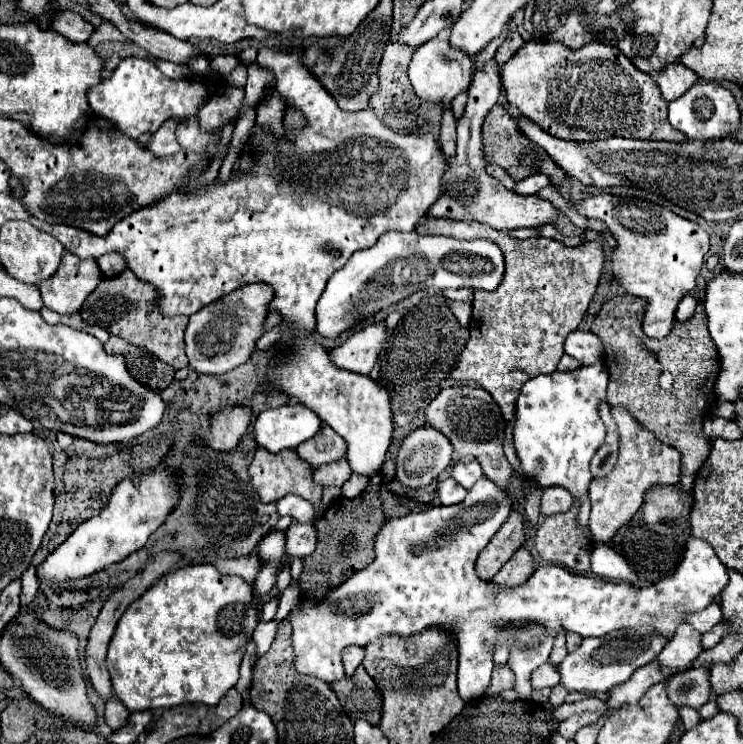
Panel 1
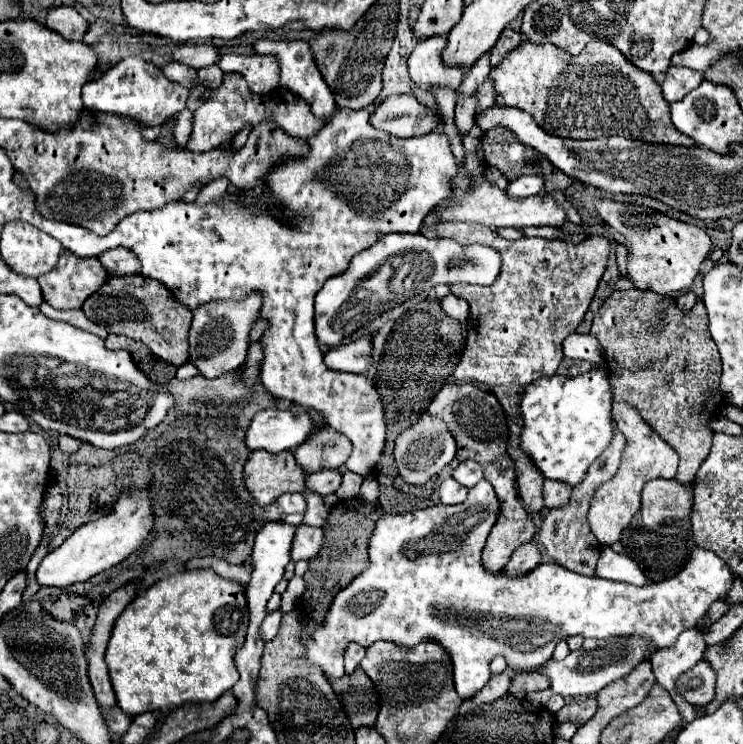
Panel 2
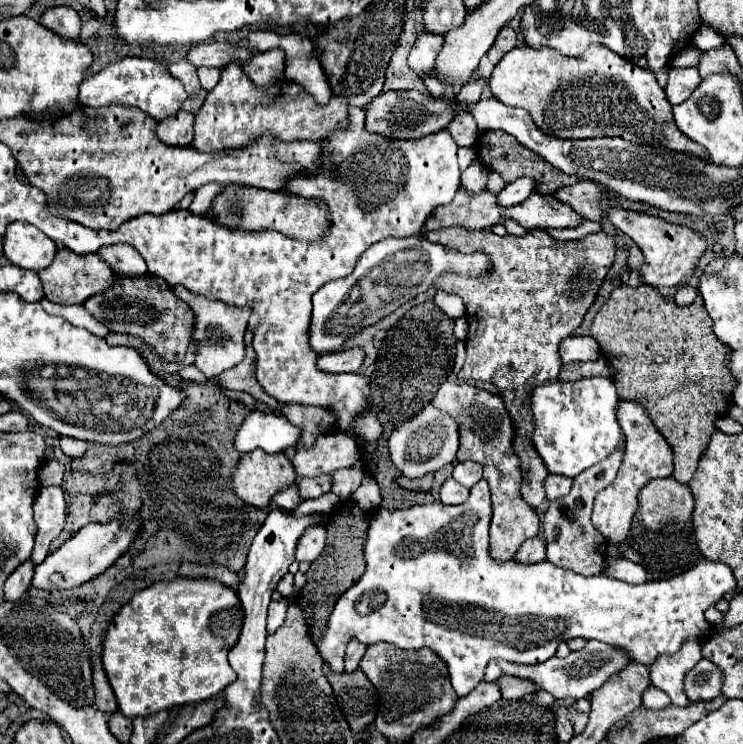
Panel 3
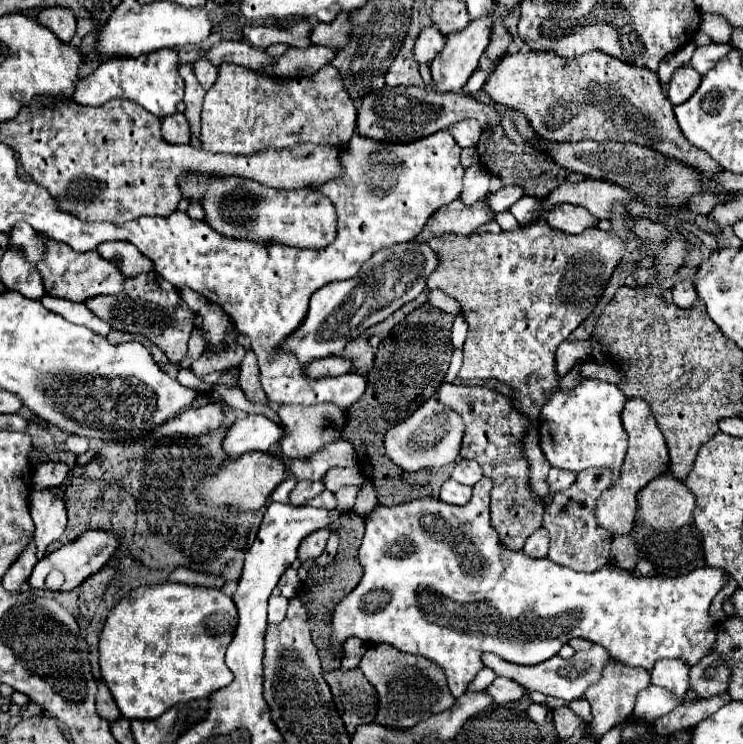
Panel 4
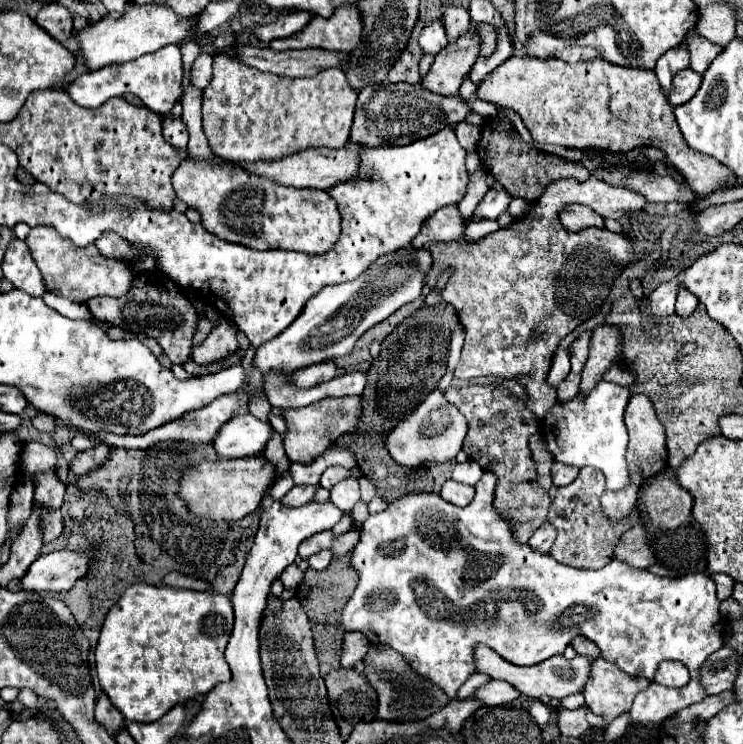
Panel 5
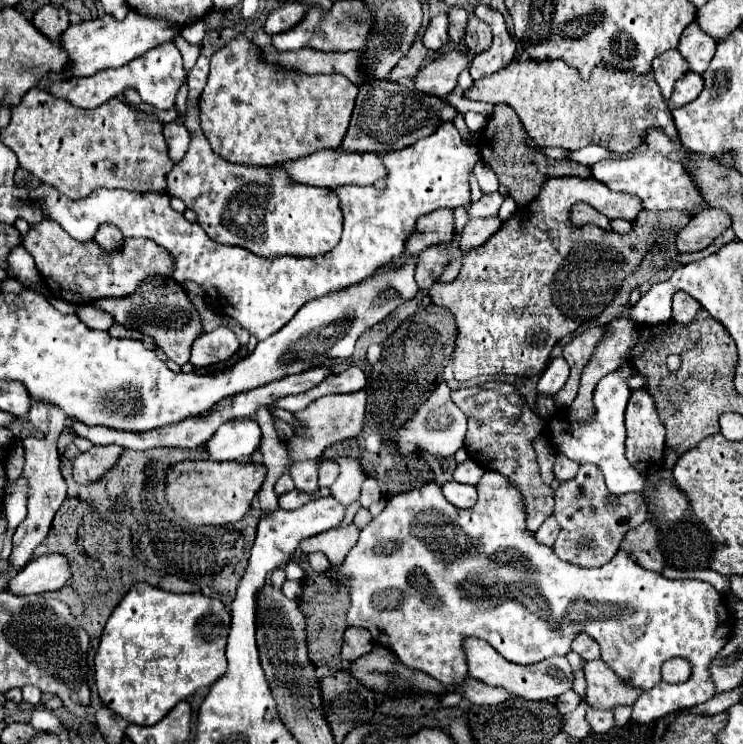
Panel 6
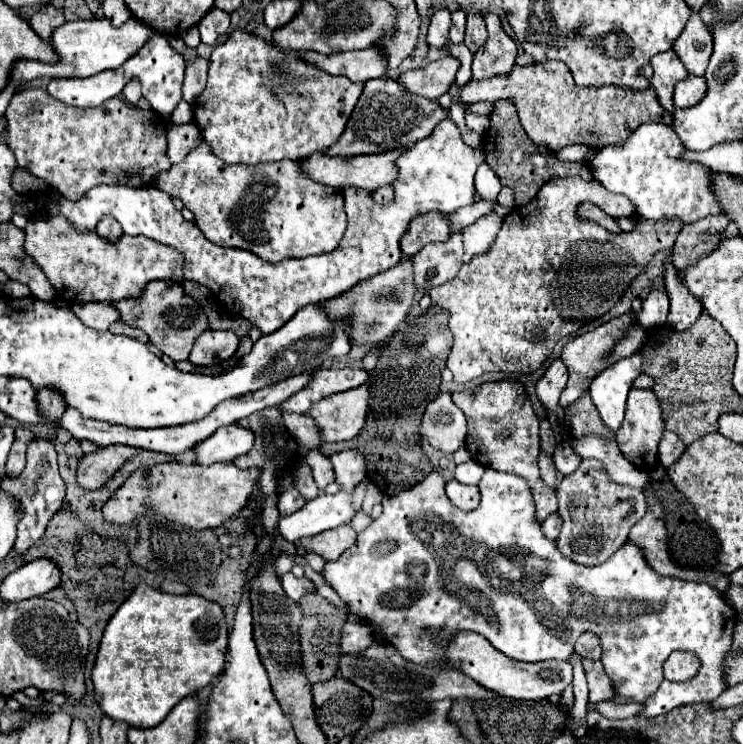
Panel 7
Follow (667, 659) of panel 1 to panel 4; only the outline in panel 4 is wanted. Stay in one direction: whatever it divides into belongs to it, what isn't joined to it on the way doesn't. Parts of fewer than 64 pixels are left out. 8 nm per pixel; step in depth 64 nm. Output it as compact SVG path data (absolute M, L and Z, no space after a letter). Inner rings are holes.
M660 660L650 672L652 684L674 692L678 698L682 698L688 690L688 674L690 668L682 660Z

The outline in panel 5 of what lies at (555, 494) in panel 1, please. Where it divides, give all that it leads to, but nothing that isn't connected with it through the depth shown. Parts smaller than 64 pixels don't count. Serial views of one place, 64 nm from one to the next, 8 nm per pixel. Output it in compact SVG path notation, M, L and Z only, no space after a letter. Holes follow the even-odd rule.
M554 462L552 466L552 482L554 486L566 486L570 484L574 478L578 476L578 468L572 468L568 464L560 464L560 462Z

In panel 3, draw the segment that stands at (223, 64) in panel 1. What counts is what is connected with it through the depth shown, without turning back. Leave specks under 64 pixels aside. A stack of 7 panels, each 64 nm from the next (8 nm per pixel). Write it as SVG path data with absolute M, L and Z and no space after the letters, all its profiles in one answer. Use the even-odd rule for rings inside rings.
M278 48L256 54L248 64L244 64L244 72L248 74L248 78L254 80L254 84L258 86L268 86L278 82L280 78L284 78L284 52L280 52Z

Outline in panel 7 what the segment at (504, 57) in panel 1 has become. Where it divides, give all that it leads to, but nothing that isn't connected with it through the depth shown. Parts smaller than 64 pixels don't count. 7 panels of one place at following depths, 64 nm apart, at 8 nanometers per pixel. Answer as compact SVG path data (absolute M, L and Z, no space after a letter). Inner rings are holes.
M470 12L466 18L468 18L468 22L466 22L466 40L464 40L464 44L466 44L472 52L476 52L478 48L484 46L486 38L488 38L488 34L486 34L486 24L484 24L484 18L482 18L480 14L472 14L472 12Z

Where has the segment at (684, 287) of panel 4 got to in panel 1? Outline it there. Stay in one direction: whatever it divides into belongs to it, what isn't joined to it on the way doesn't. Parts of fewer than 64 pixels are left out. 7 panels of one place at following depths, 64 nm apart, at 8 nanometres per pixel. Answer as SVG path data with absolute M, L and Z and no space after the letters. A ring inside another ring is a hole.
M684 296L684 300L680 300L678 304L678 310L676 310L676 318L682 322L682 320L688 320L692 314L694 314L694 308L696 308L696 298L694 296Z

